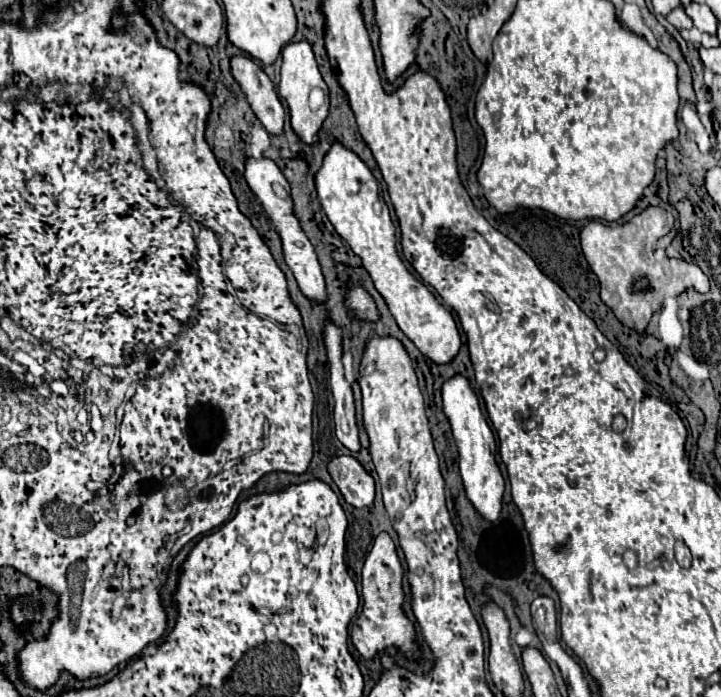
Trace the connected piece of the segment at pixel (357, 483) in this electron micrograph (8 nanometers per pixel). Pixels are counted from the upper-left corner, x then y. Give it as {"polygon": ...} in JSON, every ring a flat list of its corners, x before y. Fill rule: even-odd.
{"polygon":[[337,456,330,461,328,471,349,505,357,509,371,505,375,499,375,481,355,457]]}

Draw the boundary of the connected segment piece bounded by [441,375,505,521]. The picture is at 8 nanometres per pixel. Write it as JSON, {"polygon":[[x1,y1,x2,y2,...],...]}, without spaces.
{"polygon":[[453,375,451,379,447,379,441,387,441,393,443,393,443,413,449,419,449,425,451,425,453,437,455,437,455,445,459,451,459,469,461,469,467,497,473,503,473,507,487,521,497,521,497,517,501,513,501,499,503,499,503,491,505,491,505,481,501,477,497,461,495,461,497,445,495,445,493,431,487,425,487,421,479,409,477,395,473,393,469,381,463,375]]}

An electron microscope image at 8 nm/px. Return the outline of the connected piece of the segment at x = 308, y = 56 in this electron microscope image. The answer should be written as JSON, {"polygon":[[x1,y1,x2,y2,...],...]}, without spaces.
{"polygon":[[293,41,289,43,283,53,281,53,281,83,279,83,279,97,287,101,289,105,289,115,291,115,291,127,293,131,305,141,305,143,315,143,317,141,317,131,325,119,325,111,323,109,317,109,313,111,309,107,309,93,313,87,321,87,323,91,327,91,327,85,319,73,319,67,317,67,317,61,315,61,315,55,313,55,313,49,307,41]]}

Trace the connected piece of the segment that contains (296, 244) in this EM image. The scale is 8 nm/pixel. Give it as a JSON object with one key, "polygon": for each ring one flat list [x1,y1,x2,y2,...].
{"polygon":[[247,157,245,161,245,179,249,189,259,197,259,201,263,203,267,215,271,217,273,227,279,231,281,241,283,241,283,255,285,255,285,263,287,267,293,271,301,293,313,301,313,303,325,303,327,301,327,293,325,293,325,279,321,275,321,267,317,261,317,255,313,251,313,245,309,243,309,239,305,237,297,217,291,213,293,211,293,201,291,201,291,193,289,193,289,183,283,177,281,169,275,165,275,161,271,161,269,157]]}

